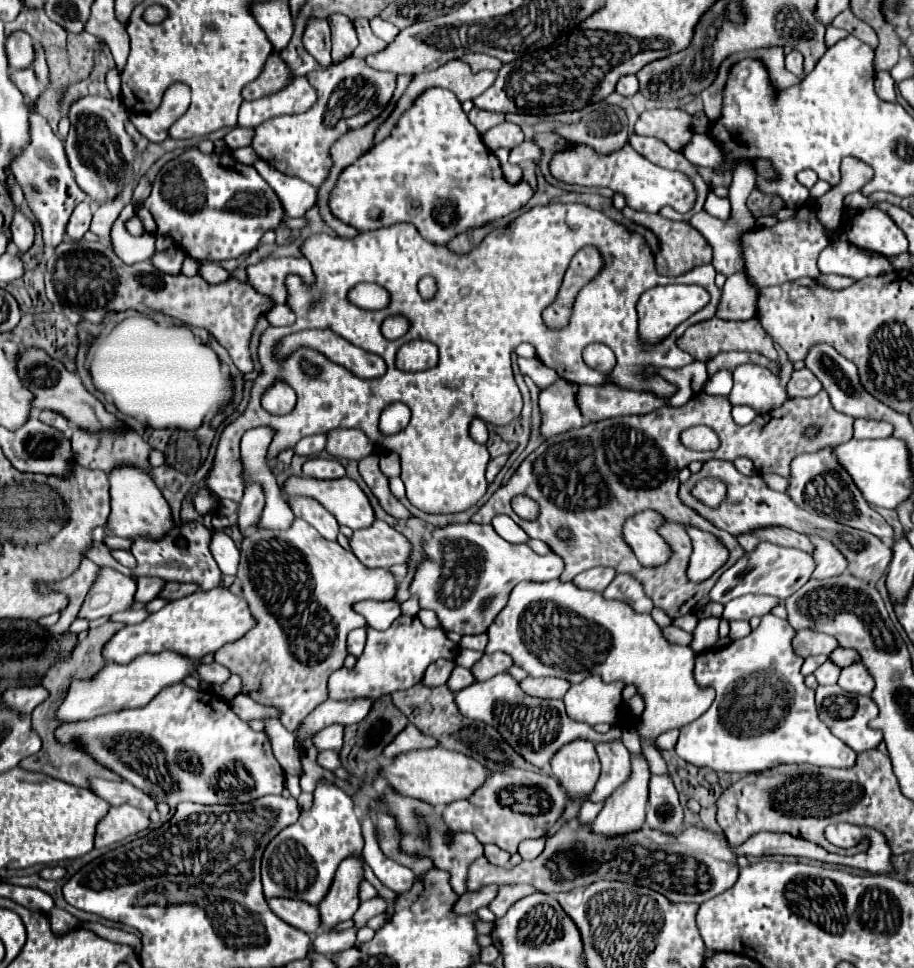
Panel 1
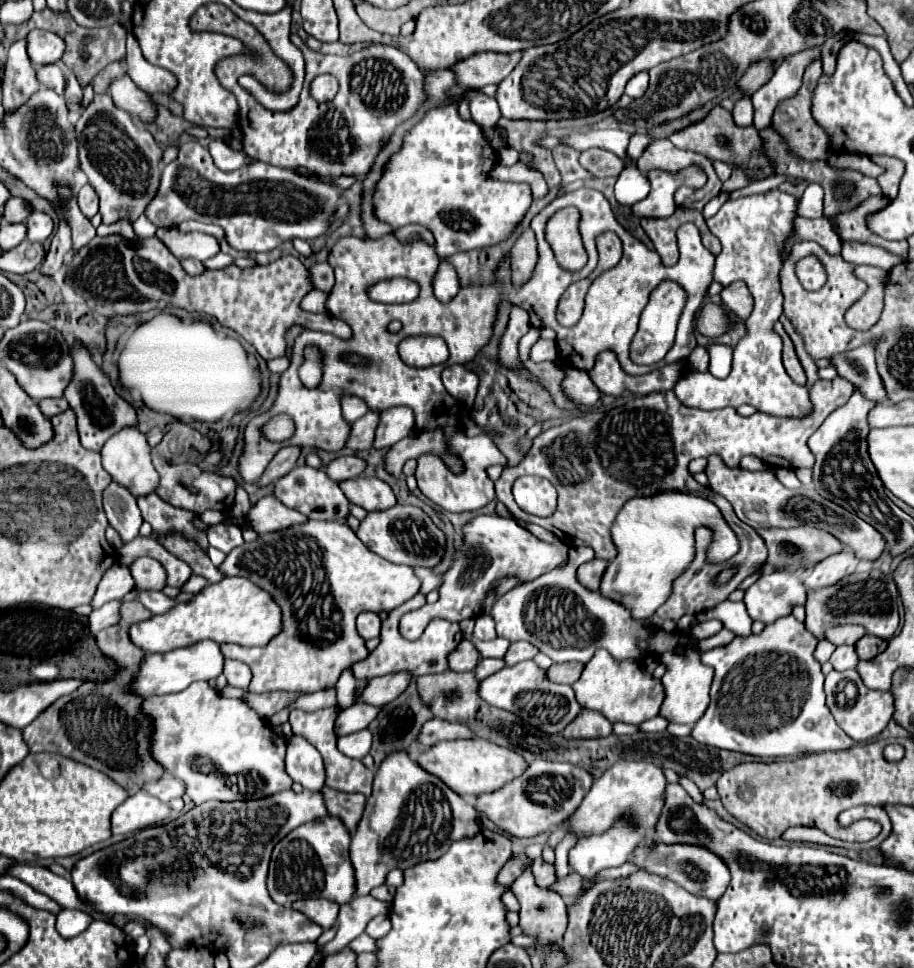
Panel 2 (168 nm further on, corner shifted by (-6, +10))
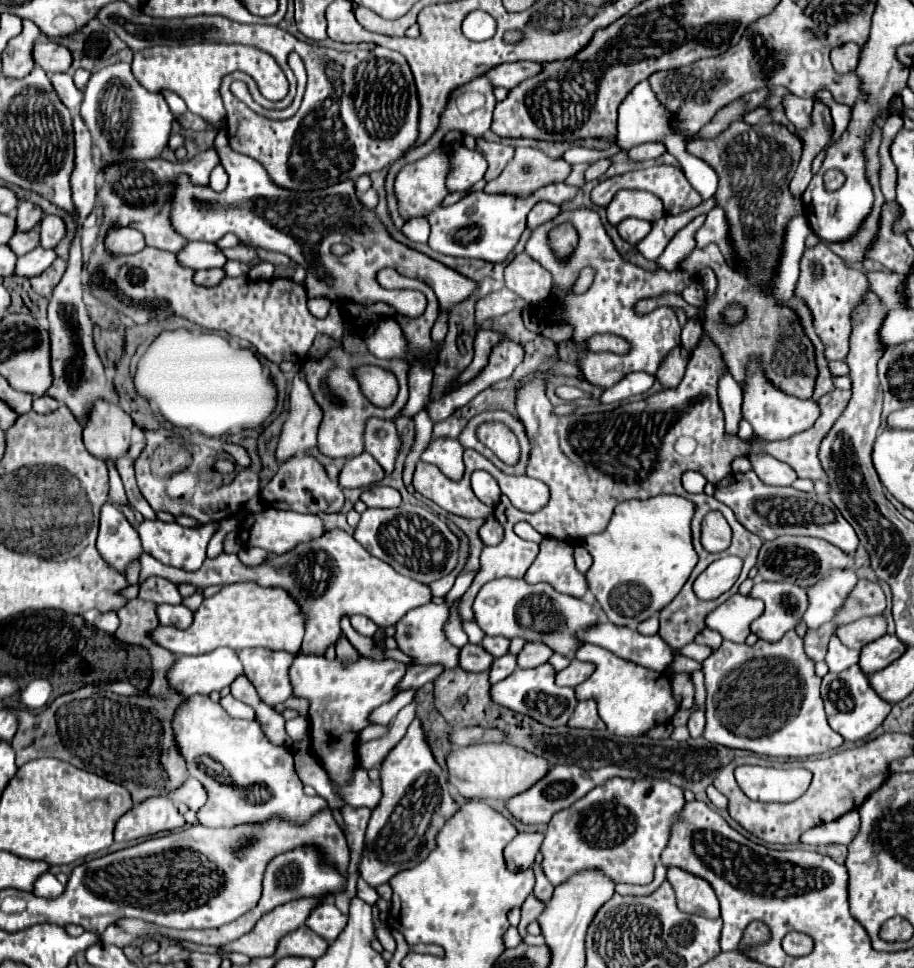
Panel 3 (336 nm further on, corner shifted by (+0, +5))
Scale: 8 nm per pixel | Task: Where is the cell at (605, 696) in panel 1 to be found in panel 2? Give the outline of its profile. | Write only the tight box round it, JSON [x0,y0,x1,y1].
[572,649,664,723]

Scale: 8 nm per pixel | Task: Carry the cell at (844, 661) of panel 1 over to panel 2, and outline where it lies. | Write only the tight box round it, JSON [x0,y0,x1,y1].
[856,635,888,661]

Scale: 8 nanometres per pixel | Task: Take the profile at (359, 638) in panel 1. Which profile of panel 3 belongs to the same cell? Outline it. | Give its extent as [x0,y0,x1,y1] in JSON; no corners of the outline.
[350,616,378,638]

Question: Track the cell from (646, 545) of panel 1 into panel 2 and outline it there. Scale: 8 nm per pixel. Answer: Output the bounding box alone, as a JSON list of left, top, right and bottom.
[600,491,739,619]

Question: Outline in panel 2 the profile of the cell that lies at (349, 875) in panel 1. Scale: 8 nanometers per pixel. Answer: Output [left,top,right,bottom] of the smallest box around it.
[350,749,480,895]

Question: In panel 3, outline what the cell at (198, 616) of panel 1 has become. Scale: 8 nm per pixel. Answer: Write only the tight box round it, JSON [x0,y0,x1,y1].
[150,582,304,654]

